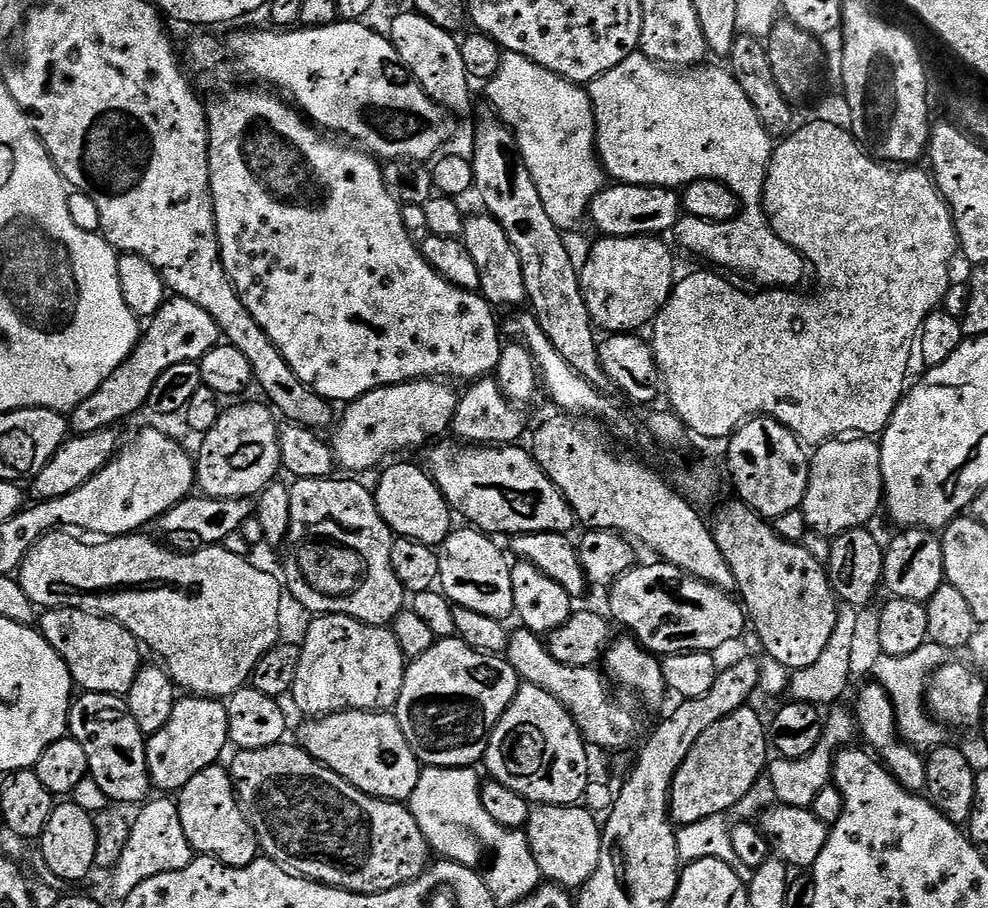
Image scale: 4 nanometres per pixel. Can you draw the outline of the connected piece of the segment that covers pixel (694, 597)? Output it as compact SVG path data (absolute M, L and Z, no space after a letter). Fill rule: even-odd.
M655 562L648 564L645 568L633 566L624 575L616 579L611 585L608 596L608 608L612 611L611 619L629 628L631 635L647 651L657 657L673 656L679 652L711 652L715 653L716 648L736 640L746 628L746 612L741 601L730 595L727 591L713 587L701 580L695 580L692 576L685 576L683 570L675 568L673 564Z

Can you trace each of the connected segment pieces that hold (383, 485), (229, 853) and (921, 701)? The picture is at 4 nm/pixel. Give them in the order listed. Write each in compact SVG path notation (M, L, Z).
M391 464L387 465L389 468L381 474L374 487L376 505L382 518L397 537L433 546L443 545L453 527L454 516L438 486L421 465L419 468L416 464Z
M213 766L202 770L202 774L194 774L194 778L180 789L178 803L182 830L186 830L193 853L212 856L228 868L245 868L258 858L256 836L236 801L229 769L220 767Z
M934 643L923 644L914 654L905 656L877 655L877 660L872 664L875 683L883 688L887 694L892 709L896 712L896 726L899 735L912 746L940 746L945 743L944 733L946 728L930 715L925 705L925 689L928 687L929 677L939 670L944 664L949 663L949 649Z

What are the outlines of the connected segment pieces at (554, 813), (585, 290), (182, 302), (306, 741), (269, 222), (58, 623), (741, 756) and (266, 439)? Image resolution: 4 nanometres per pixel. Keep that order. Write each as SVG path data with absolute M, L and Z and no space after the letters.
M541 804L533 807L528 814L526 835L541 877L565 890L579 890L598 866L601 831L598 820L596 824L584 806Z
M610 236L597 239L597 244L588 252L588 261L579 269L580 289L586 302L593 325L608 334L632 334L643 326L651 325L660 313L660 307L668 301L668 295L674 287L677 275L676 264L672 261L672 252L663 243L663 239L654 236L631 236L618 238Z
M169 295L163 306L147 321L135 350L124 359L122 366L118 366L118 370L114 370L114 374L106 378L106 382L102 382L102 386L98 386L90 398L71 409L71 431L75 435L85 436L116 426L119 420L134 415L139 408L143 409L147 405L150 389L154 382L158 382L158 374L162 374L162 370L170 370L170 366L179 364L199 362L221 340L216 319L202 310L202 306L190 302L190 298Z
M345 710L303 722L299 747L367 796L406 802L414 794L422 765L410 750L410 742L406 742L406 734L402 734L402 726L398 726L391 711Z
M256 86L244 87L248 88L228 92L221 100L214 101L212 105L209 103L206 108L208 177L212 191L212 213L216 215L220 261L224 267L224 275L236 291L236 297L242 302L242 306L246 306L254 322L258 322L258 326L268 335L284 361L291 366L292 373L307 388L329 402L351 402L375 388L388 388L391 384L404 384L408 380L451 378L453 381L475 382L495 373L502 339L500 340L500 328L496 325L497 313L493 305L479 291L467 292L464 288L446 282L430 267L424 256L420 255L417 241L412 240L410 234L406 234L406 226L400 213L402 205L386 190L381 165L363 150L352 146L343 148L342 145L335 144L340 142L317 131L291 103L285 102L275 91L261 90Z
M49 608L39 613L38 631L66 662L73 685L84 692L111 692L123 697L141 670L140 641L116 620L73 608Z
M752 706L734 710L734 714L714 722L714 726L710 726L710 730L706 730L706 734L702 734L702 738L694 742L690 754L686 754L686 760L682 762L672 779L672 789L668 795L668 814L673 825L683 826L702 822L711 816L723 817L728 814L724 812L730 811L739 800L746 799L748 791L755 786L756 779L759 776L761 779L769 756L770 745L766 735L765 721L760 721L759 714L752 709Z
M267 403L240 404L237 408L225 407L221 411L218 422L214 422L211 430L203 433L204 445L200 448L200 457L195 457L196 484L205 496L214 498L256 498L273 481L277 479L276 471L281 471L280 441L278 439L277 421L272 421L274 412Z

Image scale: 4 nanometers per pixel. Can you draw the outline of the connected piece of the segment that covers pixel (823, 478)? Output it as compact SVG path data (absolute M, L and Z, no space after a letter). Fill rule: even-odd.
M837 438L819 445L811 453L808 489L802 505L811 531L833 538L844 531L871 525L876 511L881 511L883 498L884 479L880 469L880 446L875 439Z

